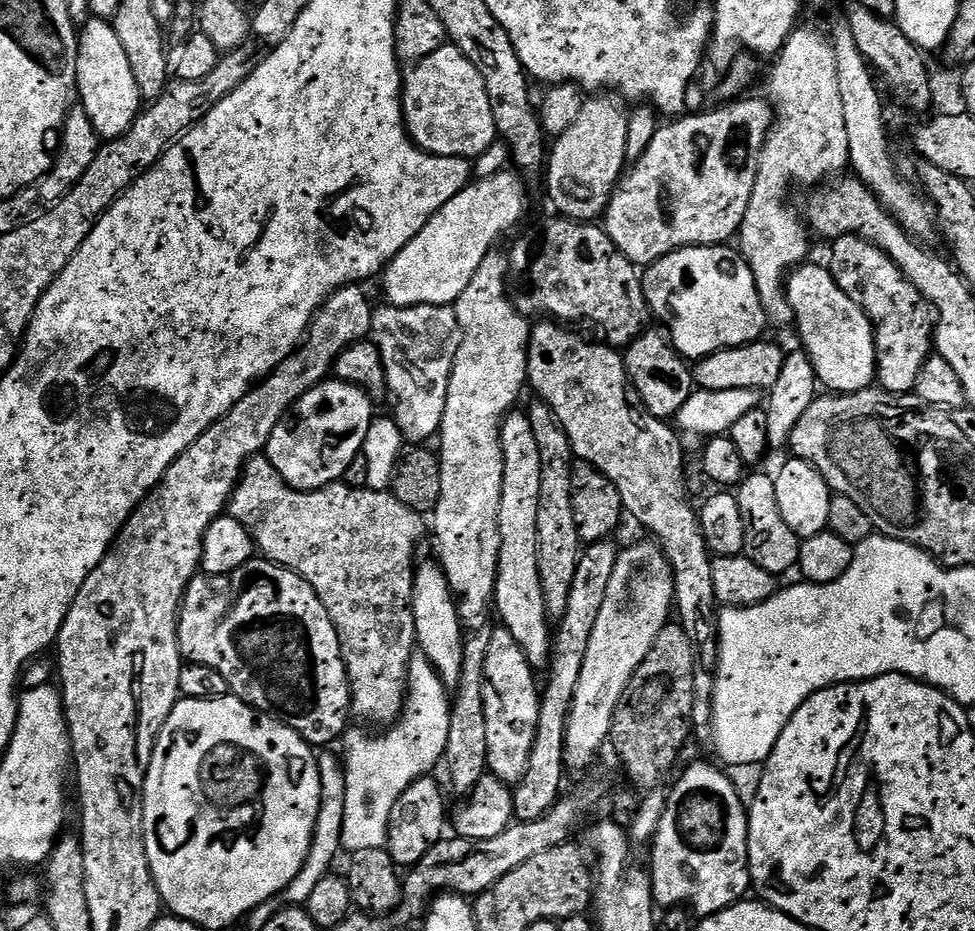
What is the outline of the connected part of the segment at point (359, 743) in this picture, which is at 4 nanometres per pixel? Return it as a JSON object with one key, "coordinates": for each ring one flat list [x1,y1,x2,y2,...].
{"coordinates":[[422,654,413,655,411,662,408,664,408,694,404,697,404,708,400,712,400,717,395,724,391,725,381,736,367,736,363,732,363,727,353,727,351,730,345,731,342,737,342,745,344,744,344,752,342,751,342,763,345,774,346,784,346,806,345,806,345,820,342,822,341,828,341,842,349,853,357,852,358,850,368,850,374,848,383,848,388,842,388,823,390,822,390,810,394,810,394,802,398,802,398,798,402,798,402,794,406,791,415,780,420,779,421,776,427,776,433,771,432,767,437,763,438,765,444,759,444,751,446,750,446,738,450,738,450,714,452,713,452,706,450,703,450,692,445,684,440,680,440,676,432,669,431,662]]}

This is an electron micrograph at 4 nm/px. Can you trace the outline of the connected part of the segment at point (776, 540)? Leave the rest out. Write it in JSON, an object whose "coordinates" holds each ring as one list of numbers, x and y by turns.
{"coordinates":[[756,470,745,475,735,489,734,495,738,502,738,510,742,510,742,522,746,526,746,542,743,555,749,556,762,570,770,570,773,574,788,572,797,567,800,562,801,537,786,526,786,518,782,518,782,510,778,510,778,494,776,482,771,475]]}

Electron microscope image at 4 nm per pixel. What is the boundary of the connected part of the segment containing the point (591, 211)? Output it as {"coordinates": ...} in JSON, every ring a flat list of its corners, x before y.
{"coordinates":[[604,90,585,99,582,115,566,134,555,137,546,156,548,196,561,217,581,222,596,222,608,211,612,194,616,191,629,163,626,154,626,134,629,113,624,112,623,96]]}

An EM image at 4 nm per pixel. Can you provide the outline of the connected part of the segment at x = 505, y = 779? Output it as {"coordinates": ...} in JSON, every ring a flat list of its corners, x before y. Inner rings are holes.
{"coordinates":[[503,626,493,627,491,634,484,667,488,772,504,784,515,786,526,774,526,766,530,766,530,750,534,746,540,713,541,689,538,684,536,688,537,673,526,654,522,654,522,646,518,646,514,634]]}

